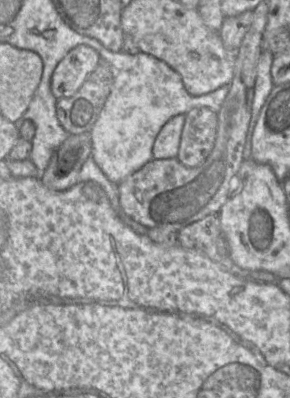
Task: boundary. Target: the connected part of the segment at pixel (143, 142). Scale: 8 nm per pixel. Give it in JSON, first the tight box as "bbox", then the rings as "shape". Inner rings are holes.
{"bbox":[81,37,230,183],"shape":[[[81,37],[95,46],[94,50],[104,59],[112,62],[114,72],[118,73],[114,77],[111,93],[89,132],[91,157],[113,183],[121,183],[153,159],[154,141],[172,117],[186,115],[195,107],[208,107],[217,113],[229,92],[230,84],[205,95],[193,96],[186,91],[181,76],[164,61],[144,52],[135,55],[112,52],[95,38]]]}

